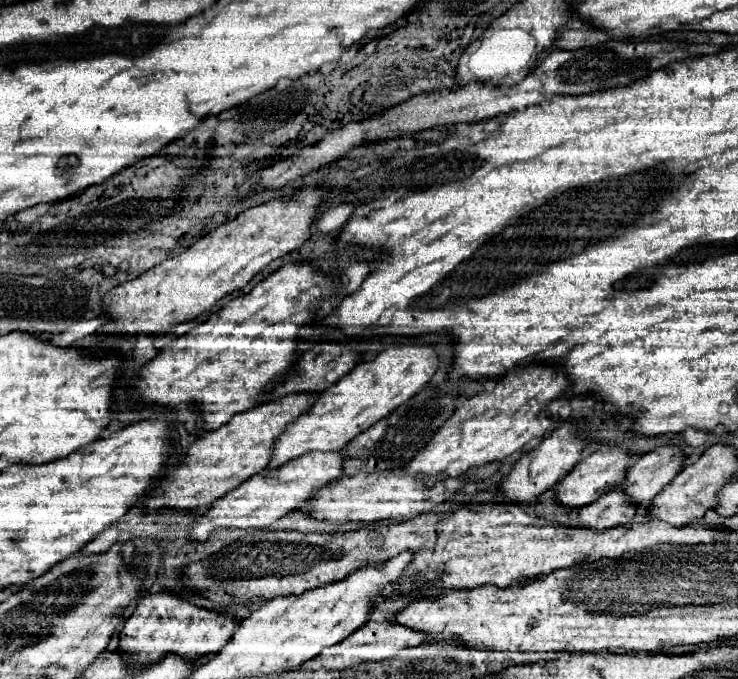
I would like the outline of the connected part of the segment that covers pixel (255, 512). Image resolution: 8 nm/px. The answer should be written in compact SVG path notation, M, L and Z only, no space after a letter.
M344 450L336 452L308 452L292 462L286 462L278 468L264 470L248 478L236 490L228 492L224 498L218 498L210 512L200 516L200 520L192 526L192 540L208 540L214 528L266 528L290 510L304 510L308 496L316 494L336 478L344 474Z

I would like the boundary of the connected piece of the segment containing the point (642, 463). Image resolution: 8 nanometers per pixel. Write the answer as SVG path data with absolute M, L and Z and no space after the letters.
M674 444L660 446L648 454L642 454L624 480L624 490L638 506L648 506L652 498L668 486L684 468L688 456Z

